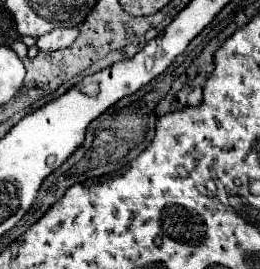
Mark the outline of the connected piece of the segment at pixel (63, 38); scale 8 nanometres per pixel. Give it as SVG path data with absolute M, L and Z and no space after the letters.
M79 25L77 27L69 27L69 29L53 29L53 31L49 31L49 33L45 33L43 37L39 37L37 39L37 47L41 49L41 51L57 51L57 49L65 49L65 47L69 47L75 39L77 39L77 35L79 35Z

